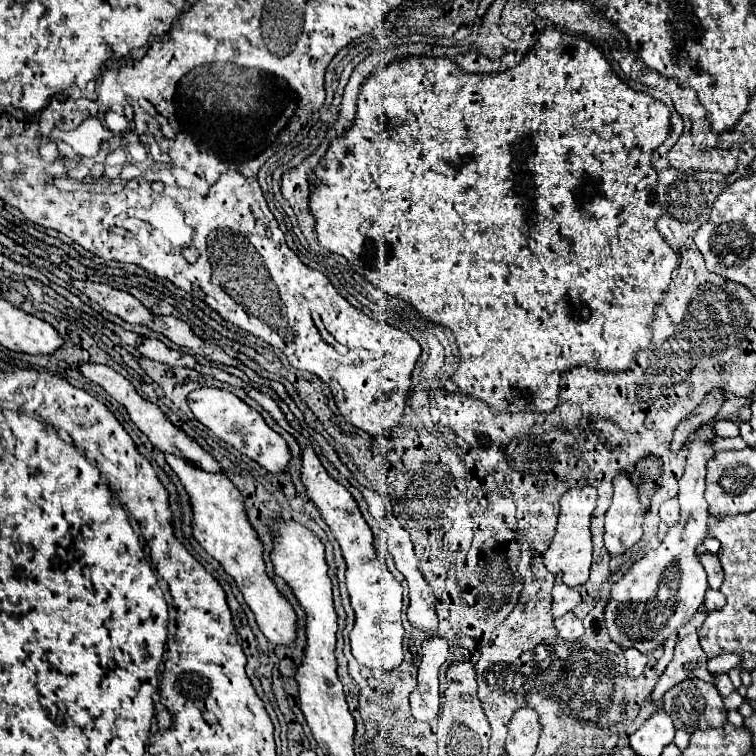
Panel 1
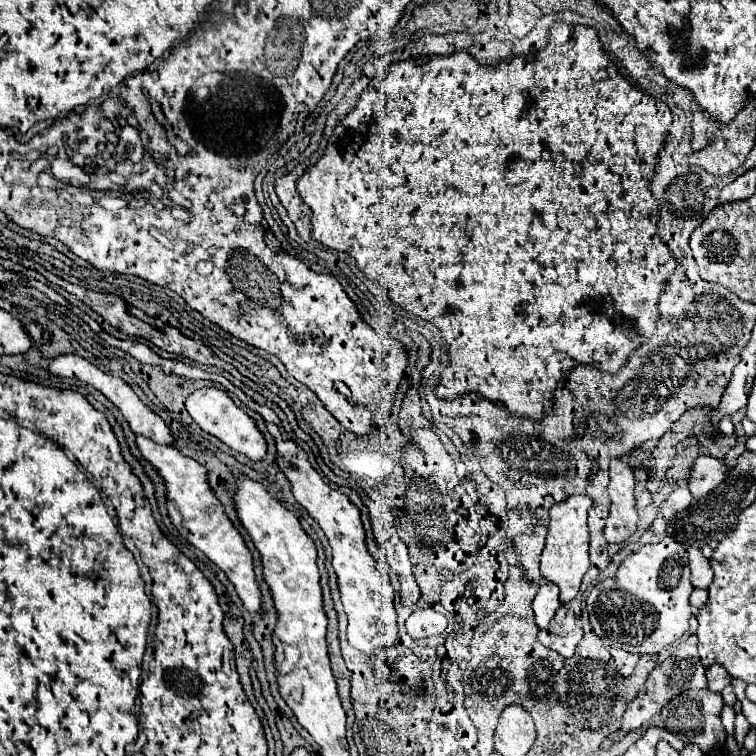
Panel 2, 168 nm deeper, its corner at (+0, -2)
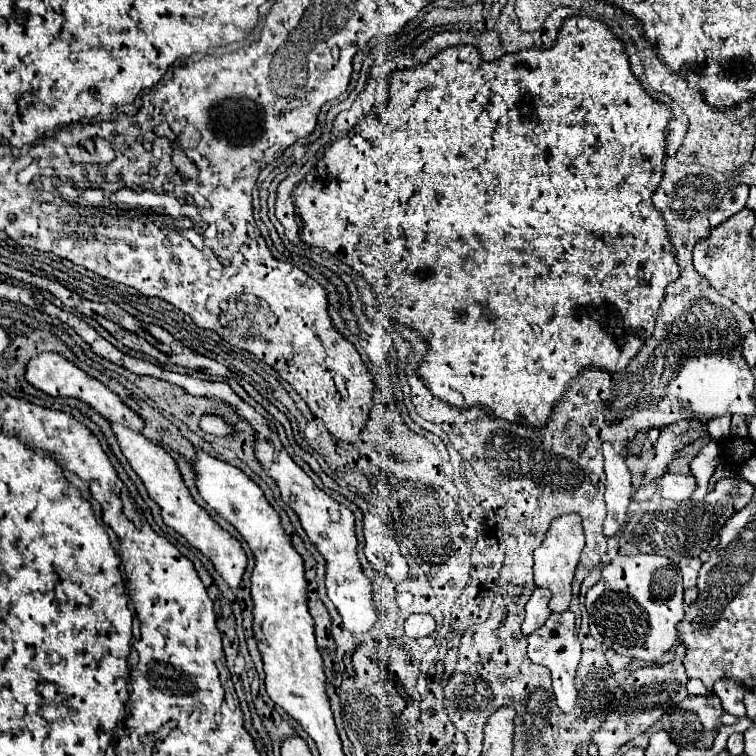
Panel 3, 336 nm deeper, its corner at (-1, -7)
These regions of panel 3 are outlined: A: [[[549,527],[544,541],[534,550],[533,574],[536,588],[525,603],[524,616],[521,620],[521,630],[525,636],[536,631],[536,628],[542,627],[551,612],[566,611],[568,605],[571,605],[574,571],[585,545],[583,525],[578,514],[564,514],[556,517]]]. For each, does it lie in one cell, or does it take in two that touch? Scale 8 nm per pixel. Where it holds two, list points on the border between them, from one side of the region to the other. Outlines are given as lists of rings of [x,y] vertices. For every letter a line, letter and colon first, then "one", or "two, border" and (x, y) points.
A: two, border (536, 588), (542, 587), (548, 591), (550, 597), (547, 606), (551, 611)

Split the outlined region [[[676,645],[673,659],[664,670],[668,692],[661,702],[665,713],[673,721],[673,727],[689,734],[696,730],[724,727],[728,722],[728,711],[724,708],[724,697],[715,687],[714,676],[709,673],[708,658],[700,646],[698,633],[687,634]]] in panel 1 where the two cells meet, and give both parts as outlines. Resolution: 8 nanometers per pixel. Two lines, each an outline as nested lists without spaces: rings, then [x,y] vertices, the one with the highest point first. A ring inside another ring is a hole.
[[[698,633],[687,634],[676,645],[673,659],[664,670],[667,690],[683,680],[693,678],[714,683],[714,676],[709,673],[708,658],[700,646]]]
[[[695,678],[683,680],[666,692],[661,703],[665,713],[671,717],[673,727],[685,730],[689,734],[696,732],[696,730],[721,728],[728,722],[728,711],[724,708],[724,697],[721,697],[714,683],[704,680]]]

